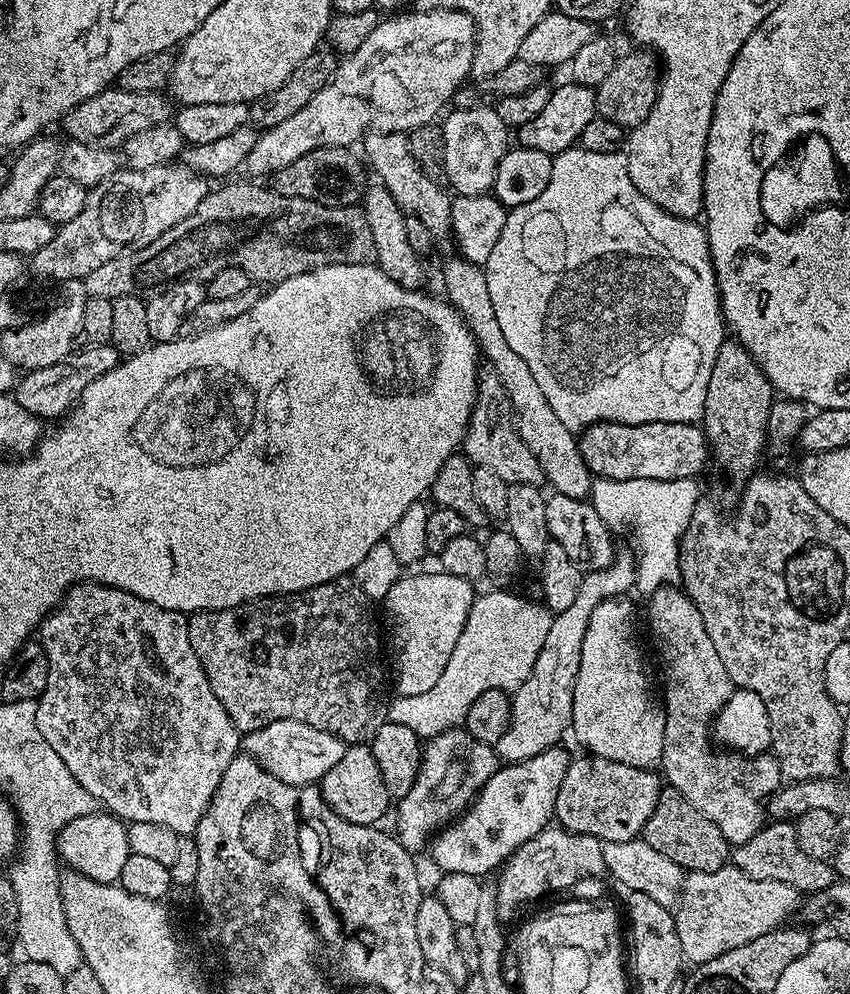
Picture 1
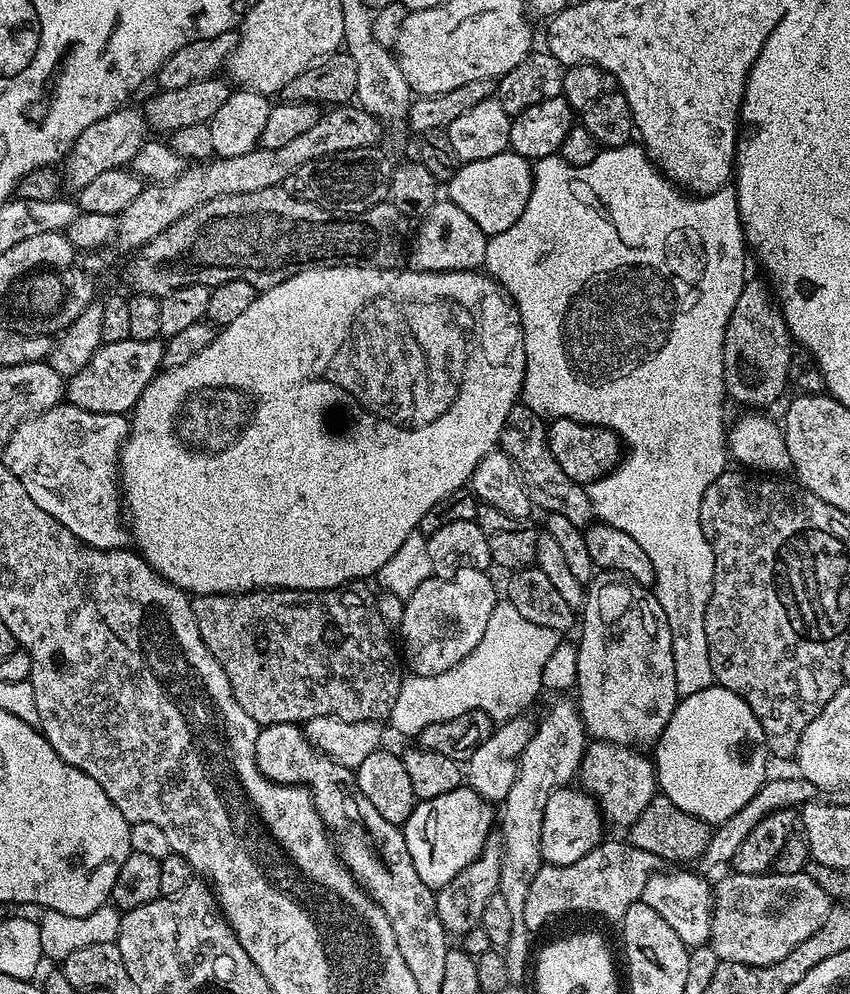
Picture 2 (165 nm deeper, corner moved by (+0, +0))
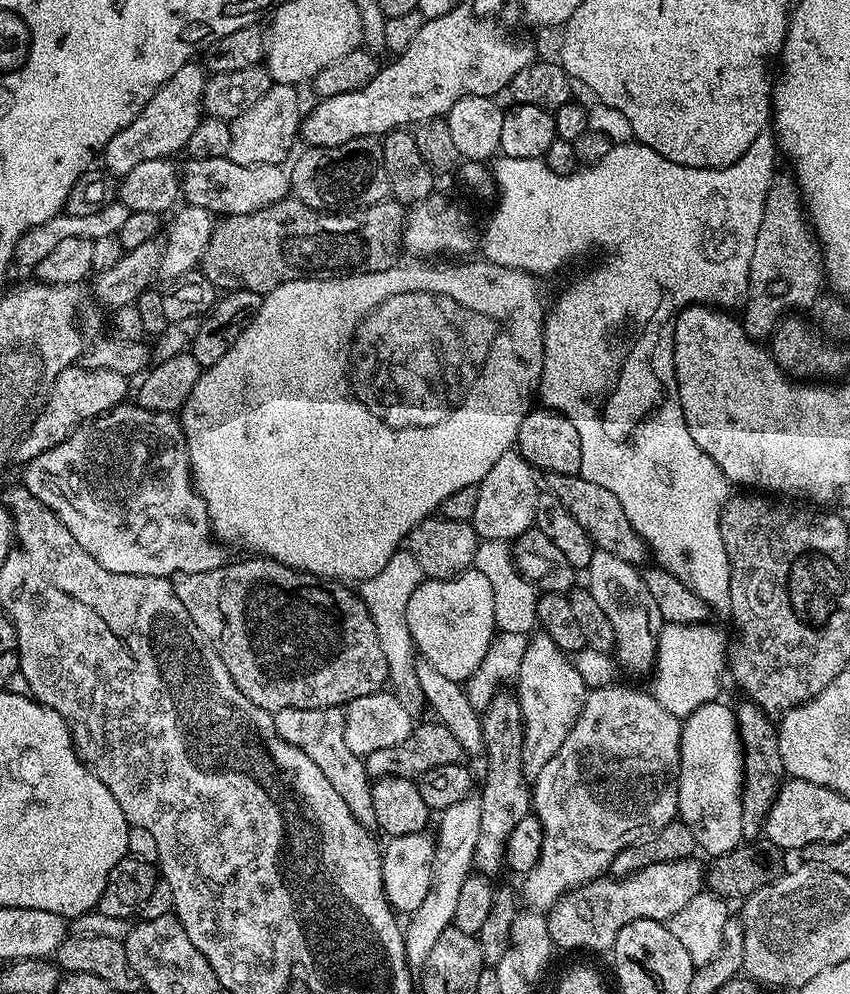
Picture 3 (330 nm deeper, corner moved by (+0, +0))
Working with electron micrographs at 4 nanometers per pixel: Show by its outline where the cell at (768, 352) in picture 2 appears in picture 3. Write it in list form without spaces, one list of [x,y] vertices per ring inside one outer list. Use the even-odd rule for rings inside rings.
[[[773,179],[766,194],[762,226],[758,226],[758,239],[754,241],[754,254],[750,254],[748,295],[742,304],[745,332],[752,338],[771,337],[787,308],[808,310],[825,284],[822,248],[806,215],[800,188],[795,179]]]

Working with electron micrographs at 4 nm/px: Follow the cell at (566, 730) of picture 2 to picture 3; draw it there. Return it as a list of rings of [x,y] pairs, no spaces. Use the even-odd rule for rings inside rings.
[[[545,634],[535,636],[528,641],[519,675],[514,680],[514,695],[524,719],[522,762],[529,778],[539,775],[542,766],[558,754],[558,746],[566,742],[566,734],[570,734],[578,714],[582,714],[582,706],[590,691],[575,663],[554,644],[554,639]]]

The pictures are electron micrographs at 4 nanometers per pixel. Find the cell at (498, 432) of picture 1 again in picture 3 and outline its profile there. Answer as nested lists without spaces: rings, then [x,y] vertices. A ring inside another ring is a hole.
[[[551,474],[547,479],[547,491],[553,492],[568,507],[570,514],[578,518],[582,530],[586,530],[586,534],[599,551],[609,552],[637,566],[643,565],[642,562],[647,556],[649,558],[648,544],[640,537],[638,530],[630,526],[630,518],[626,518],[626,510],[622,510],[622,502],[618,502],[618,498],[610,494],[610,490],[597,486],[595,482],[590,482],[582,475]]]

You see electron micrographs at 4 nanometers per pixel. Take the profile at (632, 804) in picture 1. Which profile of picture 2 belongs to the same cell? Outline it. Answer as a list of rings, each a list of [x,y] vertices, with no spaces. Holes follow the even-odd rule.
[[[565,786],[554,790],[546,798],[546,814],[542,814],[541,858],[544,864],[570,866],[578,862],[590,850],[594,850],[605,839],[606,821],[599,804],[587,792],[576,786]]]

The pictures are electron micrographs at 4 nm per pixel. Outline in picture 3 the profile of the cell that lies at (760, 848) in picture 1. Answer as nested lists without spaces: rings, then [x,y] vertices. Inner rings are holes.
[[[751,702],[735,705],[741,746],[744,748],[744,784],[741,790],[742,836],[752,842],[764,831],[764,823],[783,786],[786,773],[782,750],[778,750],[778,728],[773,717]]]

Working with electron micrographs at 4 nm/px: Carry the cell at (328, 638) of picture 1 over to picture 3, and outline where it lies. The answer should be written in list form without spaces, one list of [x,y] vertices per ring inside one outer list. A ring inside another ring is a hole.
[[[248,559],[252,560],[240,560],[237,564],[225,562],[221,568],[205,572],[175,572],[170,579],[174,586],[174,594],[178,594],[178,602],[186,606],[194,626],[198,626],[201,634],[208,639],[208,644],[218,654],[218,658],[222,658],[222,666],[226,666],[226,670],[230,670],[230,678],[234,678],[234,686],[238,686],[238,690],[246,694],[246,698],[250,698],[254,706],[273,714],[287,708],[338,708],[347,706],[354,698],[362,698],[366,694],[381,691],[389,683],[386,654],[382,654],[382,646],[378,642],[372,616],[359,595],[353,589],[352,592],[348,589],[351,587],[340,582],[325,582],[318,576],[310,576],[306,572],[298,572],[295,568],[279,564],[277,560]]]

